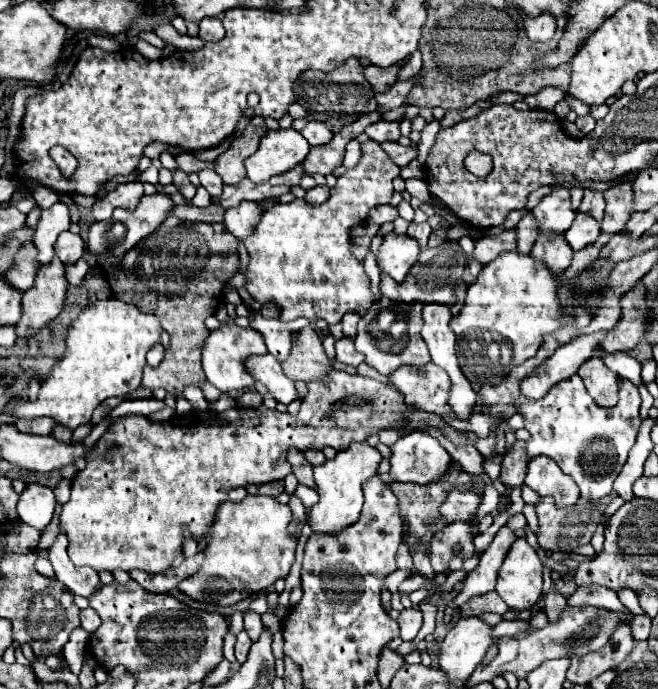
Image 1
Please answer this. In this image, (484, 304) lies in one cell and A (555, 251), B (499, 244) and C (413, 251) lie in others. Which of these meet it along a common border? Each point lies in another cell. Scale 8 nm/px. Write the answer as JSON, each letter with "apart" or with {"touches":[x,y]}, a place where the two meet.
{"A":{"touches":[545,266]},"B":{"touches":[498,256]},"C":"apart"}

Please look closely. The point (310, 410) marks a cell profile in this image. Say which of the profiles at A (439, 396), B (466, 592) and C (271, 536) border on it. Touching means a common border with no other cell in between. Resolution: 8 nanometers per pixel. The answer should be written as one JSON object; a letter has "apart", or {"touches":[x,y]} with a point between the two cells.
{"A":{"touches":[413,407]},"B":"apart","C":{"touches":[214,519]}}

